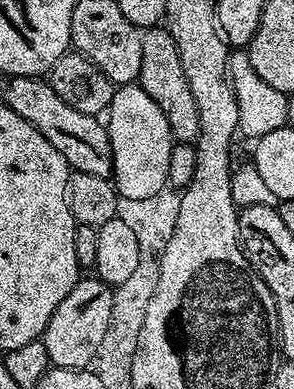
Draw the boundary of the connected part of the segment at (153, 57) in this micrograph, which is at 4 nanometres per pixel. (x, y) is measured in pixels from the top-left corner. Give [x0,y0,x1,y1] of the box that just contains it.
[137,25,199,143]

